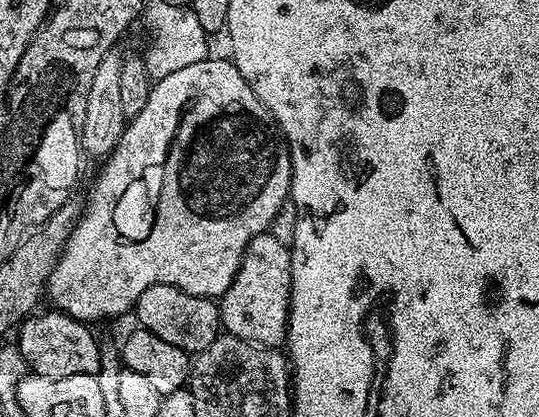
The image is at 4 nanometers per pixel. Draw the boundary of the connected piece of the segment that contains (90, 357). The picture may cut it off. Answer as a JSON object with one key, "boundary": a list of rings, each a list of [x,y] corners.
{"boundary":[[[49,311],[49,316],[41,322],[38,315],[32,314],[19,325],[18,345],[27,367],[37,376],[46,378],[70,378],[70,374],[90,374],[100,371],[102,344],[96,341],[89,325],[76,320],[65,312]]]}

